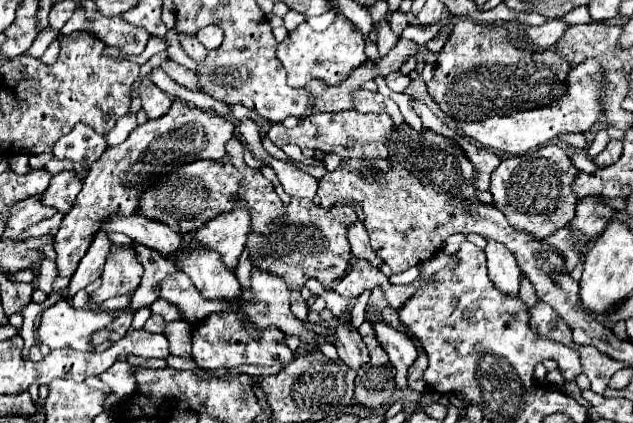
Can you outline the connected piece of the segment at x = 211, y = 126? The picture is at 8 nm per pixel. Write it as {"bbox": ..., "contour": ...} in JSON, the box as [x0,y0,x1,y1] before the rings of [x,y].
{"bbox":[54,100,234,292],"contour":[[[176,100],[164,116],[136,126],[126,142],[110,146],[98,160],[98,164],[90,168],[72,210],[64,216],[62,226],[54,236],[54,248],[58,254],[58,278],[54,282],[54,292],[70,284],[70,278],[76,272],[78,262],[86,254],[94,232],[100,230],[98,220],[102,220],[102,216],[108,216],[106,212],[136,214],[142,192],[150,190],[150,186],[160,180],[162,174],[168,174],[170,168],[180,168],[182,164],[194,160],[222,160],[226,154],[226,142],[232,136],[234,124],[226,118],[204,112],[200,108],[190,108],[188,104]]]}

